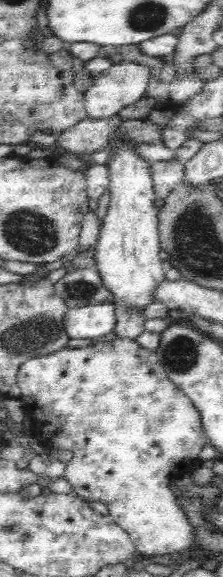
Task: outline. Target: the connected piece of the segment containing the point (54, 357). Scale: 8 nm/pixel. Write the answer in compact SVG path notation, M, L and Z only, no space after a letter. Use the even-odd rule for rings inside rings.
M119 336L89 347L65 347L24 361L17 373L17 385L24 413L31 419L35 435L52 452L65 449L73 453L63 477L76 495L107 507L109 517L129 534L137 558L179 553L192 543L195 545L192 526L177 505L169 482L171 473L179 469L188 471L200 461L206 435L198 410L169 379L156 352L143 349L136 339Z

